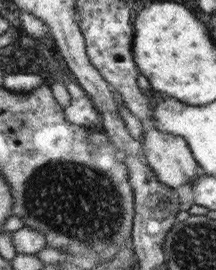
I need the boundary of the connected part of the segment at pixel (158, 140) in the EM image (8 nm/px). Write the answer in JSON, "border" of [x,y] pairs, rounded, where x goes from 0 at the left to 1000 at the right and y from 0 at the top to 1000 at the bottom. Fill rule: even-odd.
{"border":[[[662,478],[644,526],[662,537],[671,596],[736,678],[819,700],[884,685],[917,656],[903,581],[843,507]]]}

